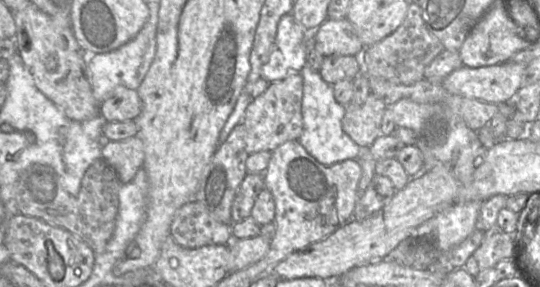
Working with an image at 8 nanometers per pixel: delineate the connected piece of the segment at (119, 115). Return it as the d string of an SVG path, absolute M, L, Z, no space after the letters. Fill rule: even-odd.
M118 88L99 107L104 122L135 120L141 113L142 102L137 90Z

